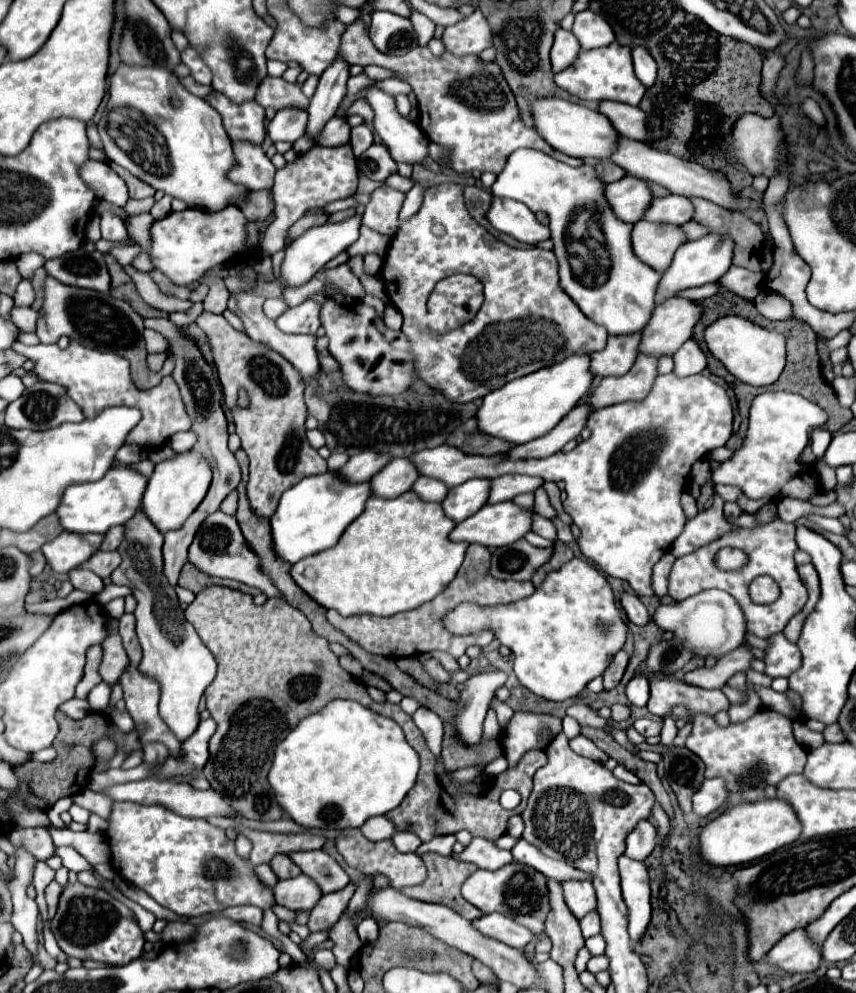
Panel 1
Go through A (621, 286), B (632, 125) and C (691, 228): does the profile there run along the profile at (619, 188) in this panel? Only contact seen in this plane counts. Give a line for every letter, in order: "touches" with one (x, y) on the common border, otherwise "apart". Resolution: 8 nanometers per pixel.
A: touches (612, 210)
B: apart
C: apart

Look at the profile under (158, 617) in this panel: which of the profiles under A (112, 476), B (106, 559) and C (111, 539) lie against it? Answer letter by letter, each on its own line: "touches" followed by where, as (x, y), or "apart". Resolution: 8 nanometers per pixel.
A: touches (132, 516)
B: touches (120, 557)
C: touches (122, 537)

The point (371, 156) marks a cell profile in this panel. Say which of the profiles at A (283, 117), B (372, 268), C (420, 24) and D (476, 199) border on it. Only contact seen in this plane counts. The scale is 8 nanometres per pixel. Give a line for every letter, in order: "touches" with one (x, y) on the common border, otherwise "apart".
A: apart
B: apart
C: apart
D: apart

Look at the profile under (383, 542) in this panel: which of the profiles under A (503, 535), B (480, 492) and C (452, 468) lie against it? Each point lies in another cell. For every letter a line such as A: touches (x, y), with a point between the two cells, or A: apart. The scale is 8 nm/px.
A: touches (455, 541)
B: touches (445, 514)
C: apart

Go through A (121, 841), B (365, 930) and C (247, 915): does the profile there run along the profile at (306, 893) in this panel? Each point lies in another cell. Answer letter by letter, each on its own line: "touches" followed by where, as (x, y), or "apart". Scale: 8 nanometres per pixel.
A: touches (273, 895)
B: apart
C: apart

